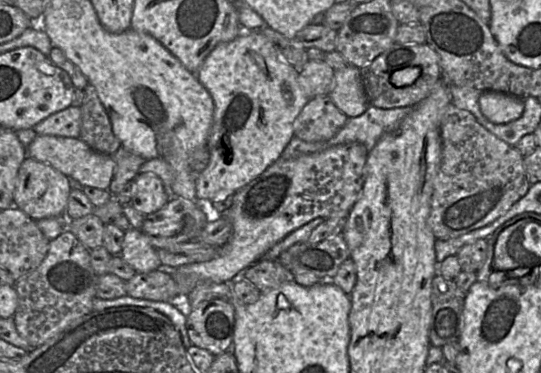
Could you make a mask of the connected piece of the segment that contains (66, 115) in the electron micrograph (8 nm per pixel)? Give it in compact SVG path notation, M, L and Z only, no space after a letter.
M69 106L55 112L37 123L33 129L38 135L52 135L61 137L80 137L82 111L80 107Z

